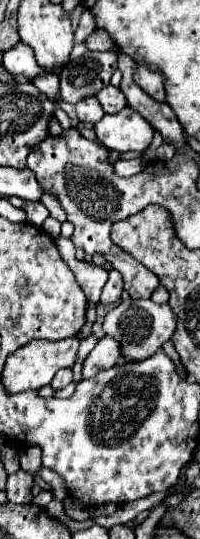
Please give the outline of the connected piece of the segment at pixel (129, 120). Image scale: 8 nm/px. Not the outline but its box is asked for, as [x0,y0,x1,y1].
[95,107,155,153]

